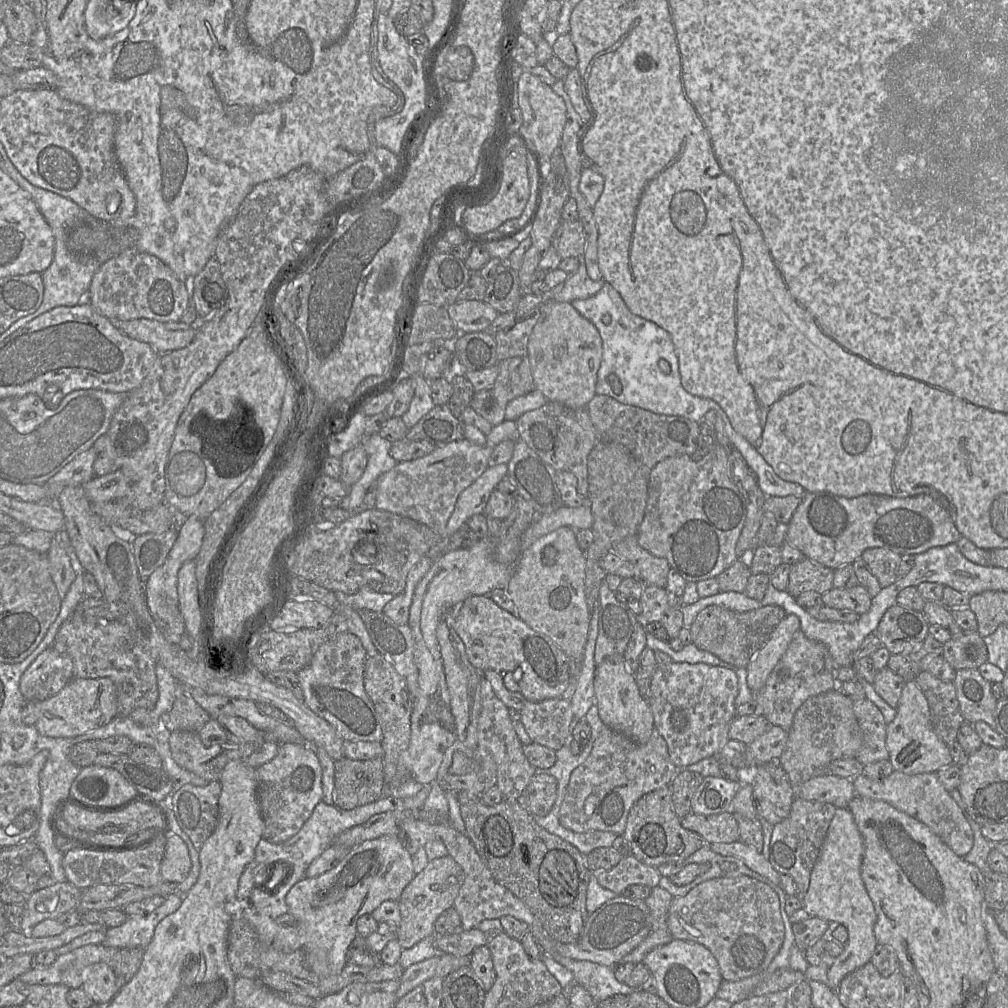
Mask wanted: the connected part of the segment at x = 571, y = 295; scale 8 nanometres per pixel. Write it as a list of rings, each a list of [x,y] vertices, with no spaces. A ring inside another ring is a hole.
[[[581,257],[578,270],[568,276],[562,291],[554,296],[554,300],[571,303],[576,299],[587,299],[595,295],[604,284],[603,279],[594,281],[588,276],[585,263]]]

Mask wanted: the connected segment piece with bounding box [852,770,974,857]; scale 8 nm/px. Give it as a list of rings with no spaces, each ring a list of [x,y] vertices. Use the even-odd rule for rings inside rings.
[[[894,770],[886,778],[875,781],[864,774],[853,780],[856,796],[884,801],[899,811],[927,825],[958,856],[964,857],[974,843],[973,830],[961,808],[938,779],[936,772],[906,774]]]

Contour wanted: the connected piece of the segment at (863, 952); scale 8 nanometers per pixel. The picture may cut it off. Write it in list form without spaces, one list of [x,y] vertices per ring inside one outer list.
[[[837,808],[827,830],[810,875],[802,907],[811,917],[819,917],[830,924],[841,924],[848,931],[843,952],[832,959],[827,972],[827,986],[836,990],[848,974],[870,962],[877,940],[874,925],[877,914],[861,877],[864,841],[848,808]]]

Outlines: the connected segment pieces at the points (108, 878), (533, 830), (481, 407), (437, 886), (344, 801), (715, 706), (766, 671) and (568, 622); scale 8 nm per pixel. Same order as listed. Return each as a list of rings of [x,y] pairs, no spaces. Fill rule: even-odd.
[[[168,831],[161,834],[149,845],[123,852],[106,852],[89,849],[73,849],[63,855],[62,866],[66,881],[80,889],[108,884],[134,884],[150,887],[161,883],[161,863],[166,849]]]
[[[465,791],[456,792],[456,796],[465,824],[465,834],[493,878],[523,901],[553,939],[561,943],[576,942],[582,935],[589,916],[586,898],[592,871],[588,867],[586,855],[580,853],[570,843],[540,827],[527,807],[522,806],[517,799],[503,799],[496,805],[486,806],[480,798],[470,798]]]
[[[528,356],[507,358],[497,363],[499,373],[488,388],[476,392],[470,402],[474,411],[495,426],[505,419],[507,404],[535,389]]]
[[[449,855],[429,861],[425,869],[414,876],[397,901],[401,921],[397,927],[396,939],[403,950],[409,950],[421,940],[434,935],[436,920],[454,906],[463,882],[464,872],[461,866]]]
[[[383,759],[335,762],[334,806],[352,810],[379,800],[384,795]]]
[[[671,662],[656,665],[649,687],[648,703],[654,728],[667,743],[671,762],[685,769],[704,758],[717,755],[729,740],[728,732],[736,717],[738,679],[735,671],[706,663]]]
[[[794,614],[785,616],[772,633],[766,646],[752,658],[746,668],[747,685],[754,695],[763,688],[768,676],[799,630],[799,618]]]
[[[562,526],[541,536],[528,548],[524,548],[514,566],[506,593],[515,605],[516,616],[519,619],[534,631],[549,637],[573,661],[582,663],[590,615],[585,594],[585,552],[578,545],[576,531],[569,526]],[[546,546],[553,546],[557,550],[557,557],[552,565],[543,562],[543,550]]]

